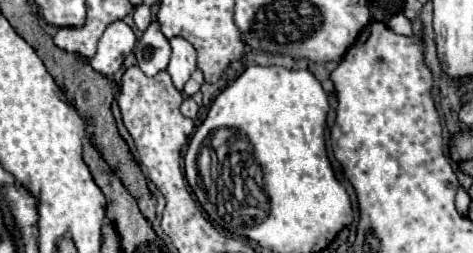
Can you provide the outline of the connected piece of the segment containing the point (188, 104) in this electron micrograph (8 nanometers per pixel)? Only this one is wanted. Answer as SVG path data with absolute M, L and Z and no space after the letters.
M184 97L182 105L180 105L180 111L182 111L184 117L196 119L196 115L198 115L198 105L196 105L196 101L194 101L192 97Z

